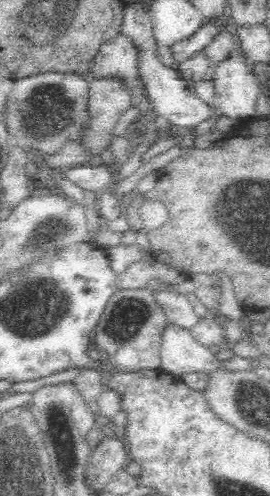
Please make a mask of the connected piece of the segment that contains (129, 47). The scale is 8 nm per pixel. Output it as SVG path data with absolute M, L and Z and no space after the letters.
M120 33L102 45L102 49L99 49L99 54L94 57L92 62L91 72L94 79L112 78L118 80L130 92L130 97L128 97L129 108L138 109L138 117L142 116L142 119L152 123L152 121L156 121L160 117L160 114L158 114L156 106L149 98L148 90L145 88L145 81L141 79L139 72L141 49L142 47L137 46L135 39L131 35Z

